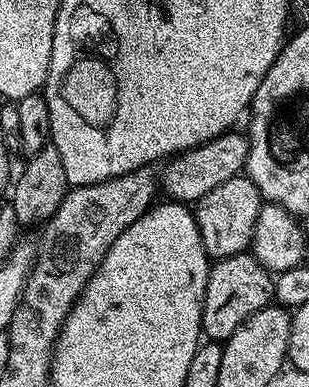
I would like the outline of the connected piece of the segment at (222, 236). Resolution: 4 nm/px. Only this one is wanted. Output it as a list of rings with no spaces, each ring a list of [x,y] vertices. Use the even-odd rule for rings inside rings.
[[[245,175],[228,179],[228,183],[220,183],[220,187],[215,187],[208,191],[208,195],[201,197],[196,202],[194,218],[200,227],[200,239],[204,243],[207,257],[221,259],[247,252],[263,204],[264,198],[256,183],[252,183],[252,179]]]

